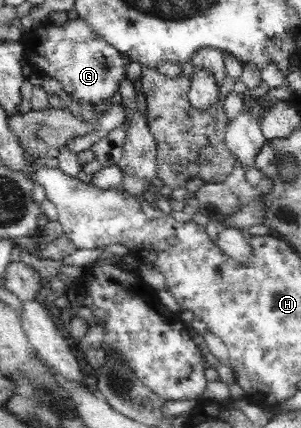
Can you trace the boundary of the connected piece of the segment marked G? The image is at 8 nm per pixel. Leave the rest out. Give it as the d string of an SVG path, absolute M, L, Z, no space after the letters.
M81 17L67 19L60 26L37 27L32 34L35 38L33 52L39 54L39 63L46 77L57 80L75 100L93 103L110 98L127 74L125 56L103 40Z

